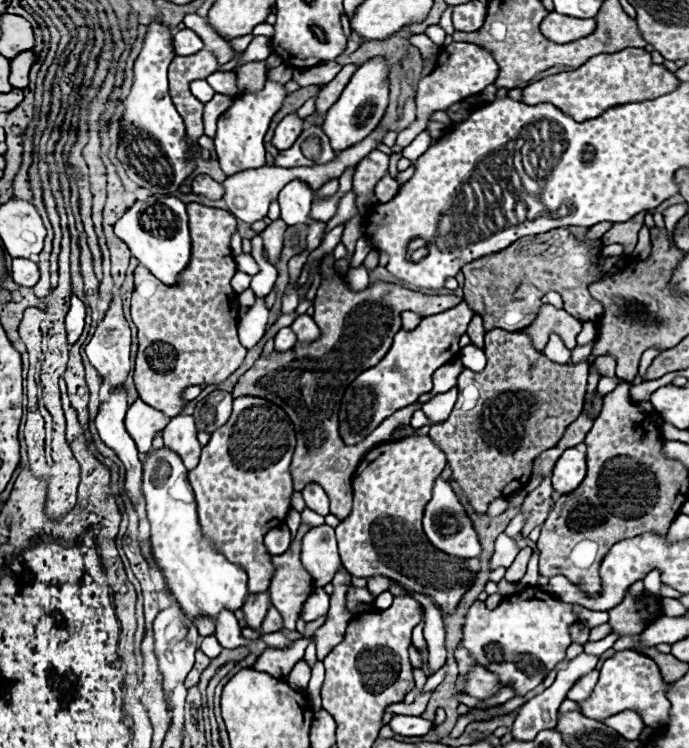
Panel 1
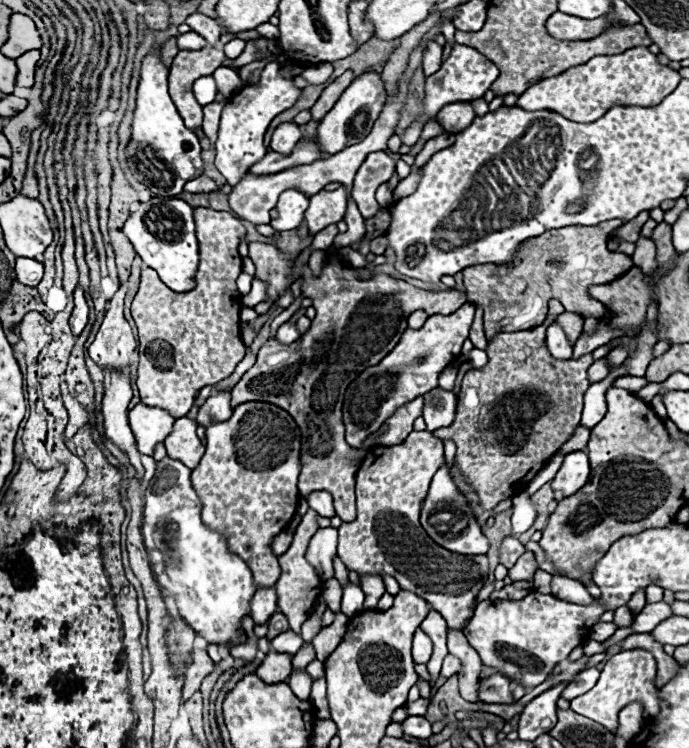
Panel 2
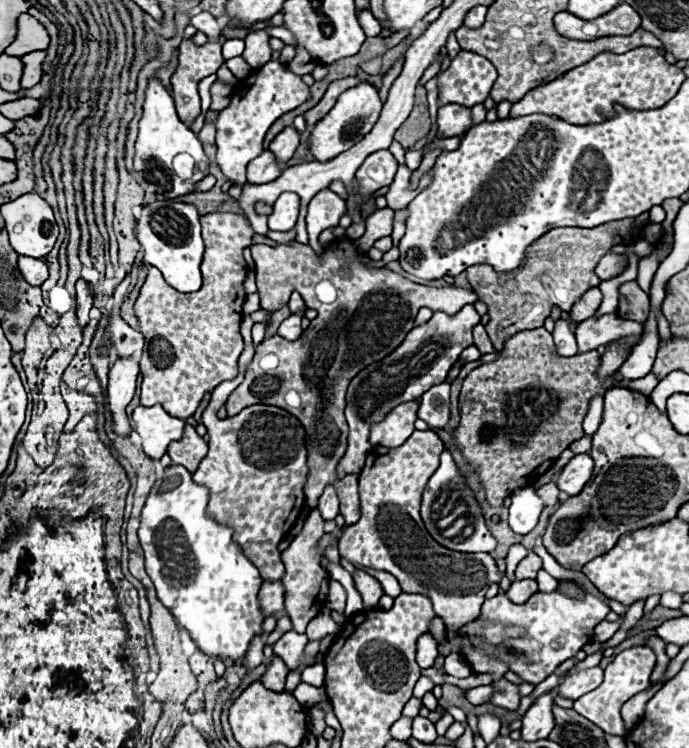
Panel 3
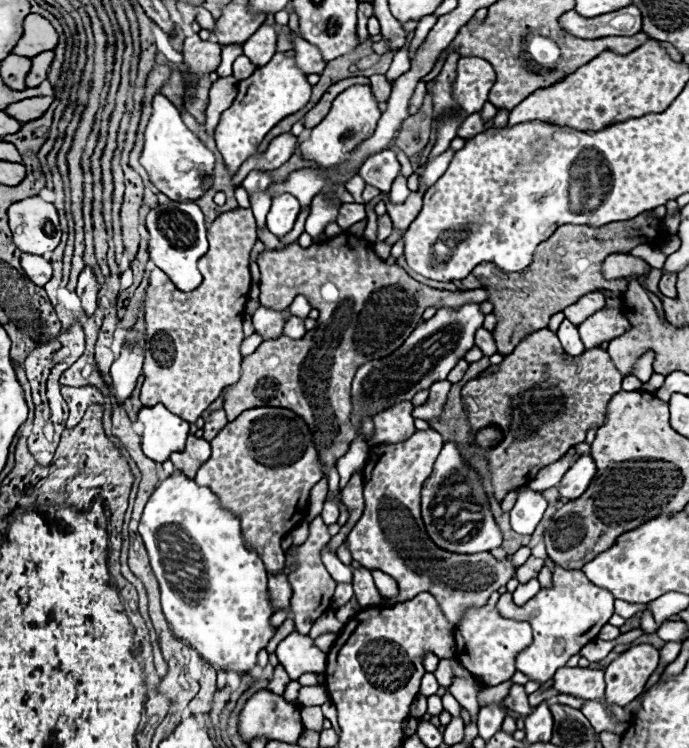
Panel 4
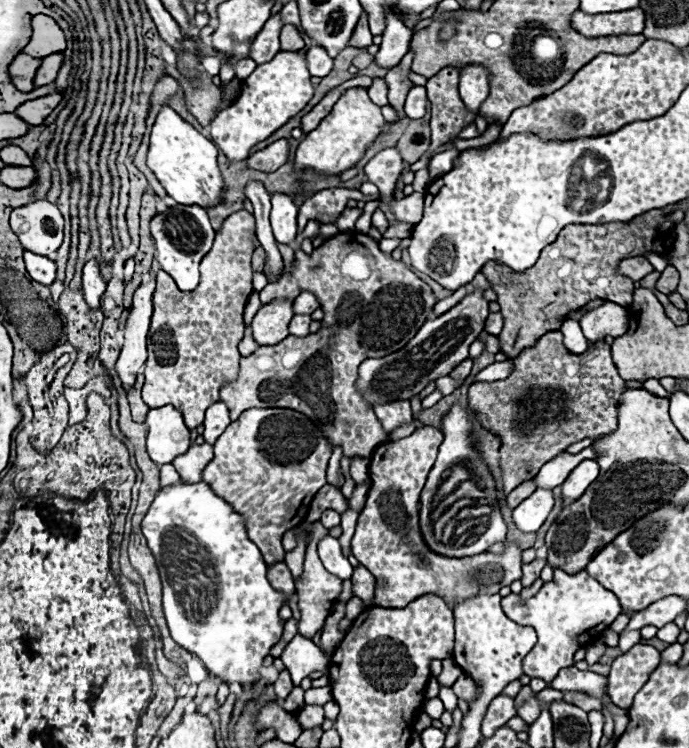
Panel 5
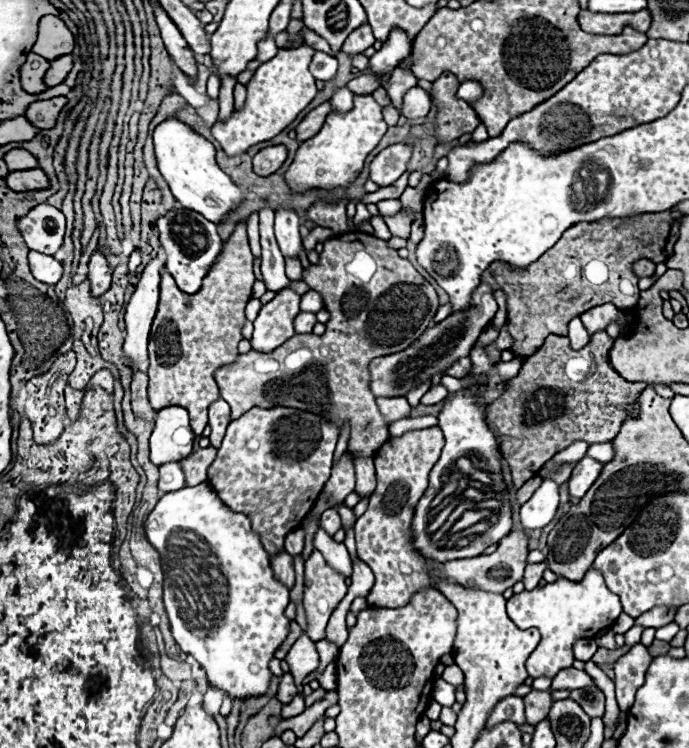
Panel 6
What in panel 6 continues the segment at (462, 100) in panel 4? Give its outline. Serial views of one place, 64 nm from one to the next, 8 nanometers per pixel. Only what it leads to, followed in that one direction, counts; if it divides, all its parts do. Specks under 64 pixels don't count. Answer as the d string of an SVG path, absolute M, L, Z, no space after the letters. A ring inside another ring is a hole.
M472 80L462 82L456 96L462 98L462 100L466 100L466 102L474 102L474 100L478 100L482 96L482 86L478 82L472 82Z

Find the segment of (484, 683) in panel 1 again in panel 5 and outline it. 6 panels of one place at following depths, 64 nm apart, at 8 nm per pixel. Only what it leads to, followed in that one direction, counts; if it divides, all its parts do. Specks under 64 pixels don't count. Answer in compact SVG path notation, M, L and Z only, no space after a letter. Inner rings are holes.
M524 686L516 696L516 708L518 708L518 716L528 724L532 724L538 718L538 712L546 708L546 704L536 698L536 692L532 692L530 686Z

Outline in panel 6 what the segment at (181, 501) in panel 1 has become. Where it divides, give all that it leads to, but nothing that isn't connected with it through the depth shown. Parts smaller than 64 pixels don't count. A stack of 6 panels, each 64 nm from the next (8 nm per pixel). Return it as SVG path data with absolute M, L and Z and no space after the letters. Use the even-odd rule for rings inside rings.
M202 482L164 494L144 522L144 530L148 542L160 552L164 568L164 606L182 652L198 660L208 682L230 698L246 700L266 694L274 676L270 672L270 660L290 634L290 618L284 616L290 604L290 588L274 576L270 558L260 536L252 530L250 518L226 508L214 488Z

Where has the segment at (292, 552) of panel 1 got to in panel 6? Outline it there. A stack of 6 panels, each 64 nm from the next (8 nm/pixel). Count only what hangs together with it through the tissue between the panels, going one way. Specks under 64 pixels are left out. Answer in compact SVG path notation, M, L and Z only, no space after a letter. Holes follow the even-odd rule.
M310 556L306 560L304 576L304 610L308 616L308 636L326 640L326 624L330 614L338 608L348 592L346 576L330 568L324 556Z

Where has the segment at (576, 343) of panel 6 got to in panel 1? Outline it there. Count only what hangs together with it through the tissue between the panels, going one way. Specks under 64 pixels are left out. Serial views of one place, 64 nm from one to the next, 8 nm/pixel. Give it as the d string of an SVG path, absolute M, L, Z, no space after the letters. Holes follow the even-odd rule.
M550 334L550 340L544 348L548 360L556 362L556 364L568 364L570 362L570 350L564 346L562 338L558 334Z

